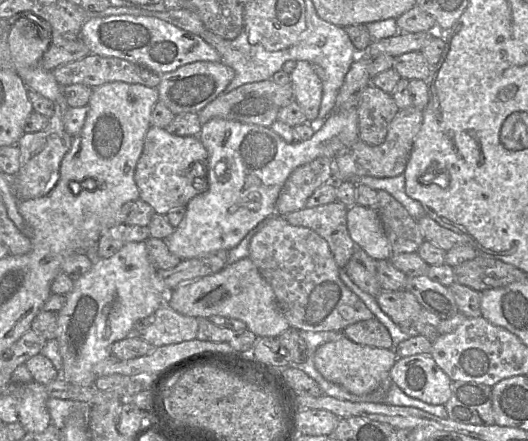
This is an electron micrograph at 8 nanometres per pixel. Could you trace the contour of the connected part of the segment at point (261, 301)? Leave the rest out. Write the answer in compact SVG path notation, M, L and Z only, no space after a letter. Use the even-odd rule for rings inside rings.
M249 257L227 265L215 274L179 285L167 294L166 302L174 311L189 317L218 315L238 319L257 337L277 337L290 328L271 286Z

